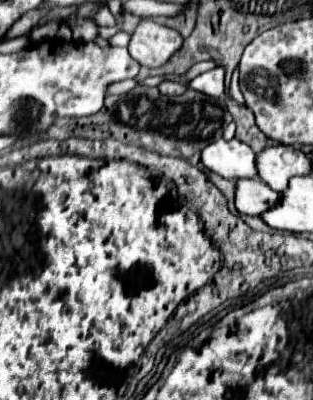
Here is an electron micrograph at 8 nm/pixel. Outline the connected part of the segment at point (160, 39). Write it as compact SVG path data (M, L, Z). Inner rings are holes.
M145 19L137 25L131 43L129 43L129 53L131 57L147 69L159 69L175 53L181 51L183 37L169 27L157 25L151 19Z

